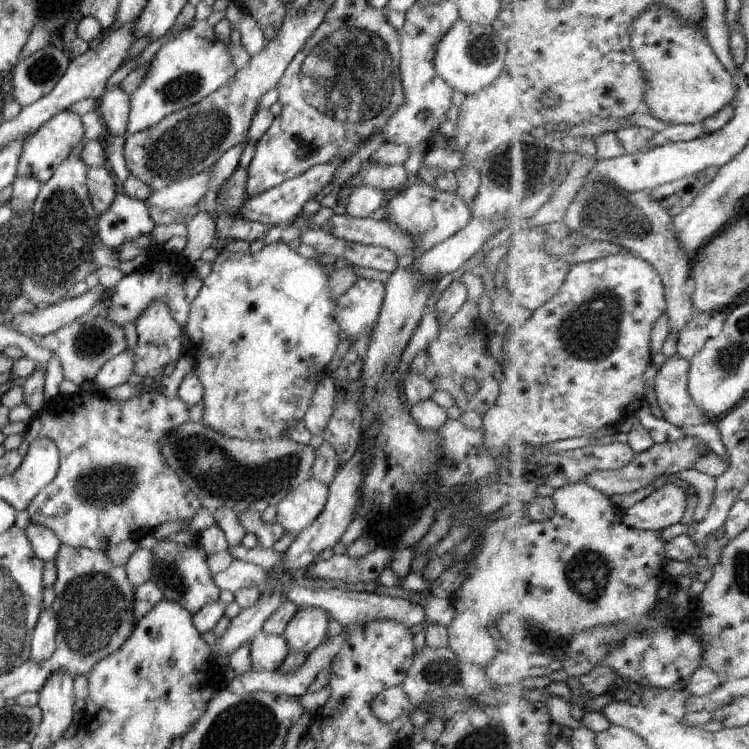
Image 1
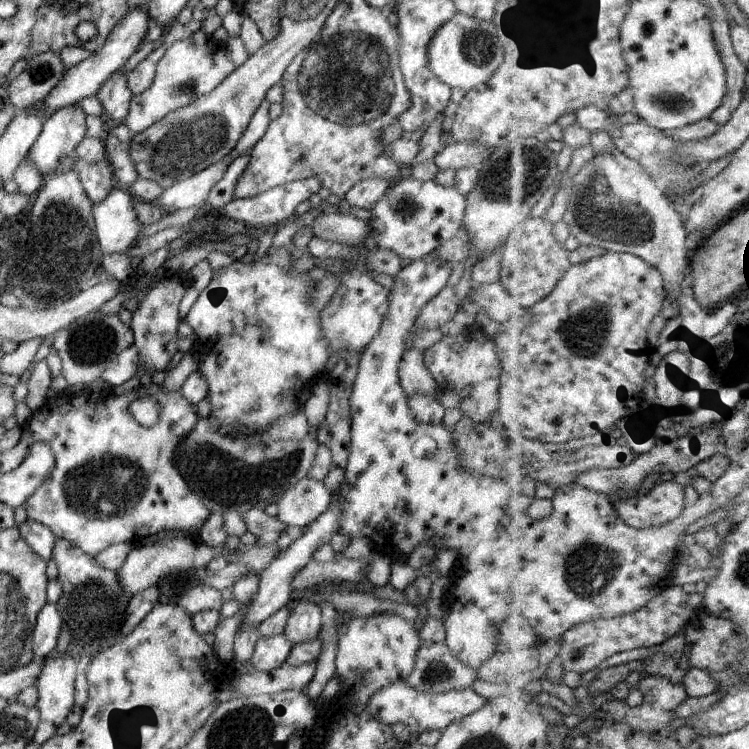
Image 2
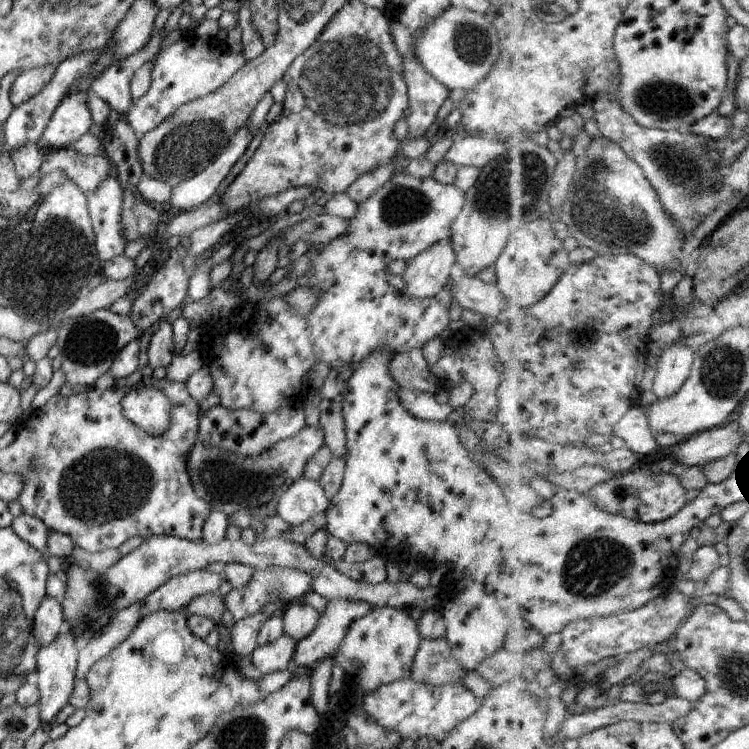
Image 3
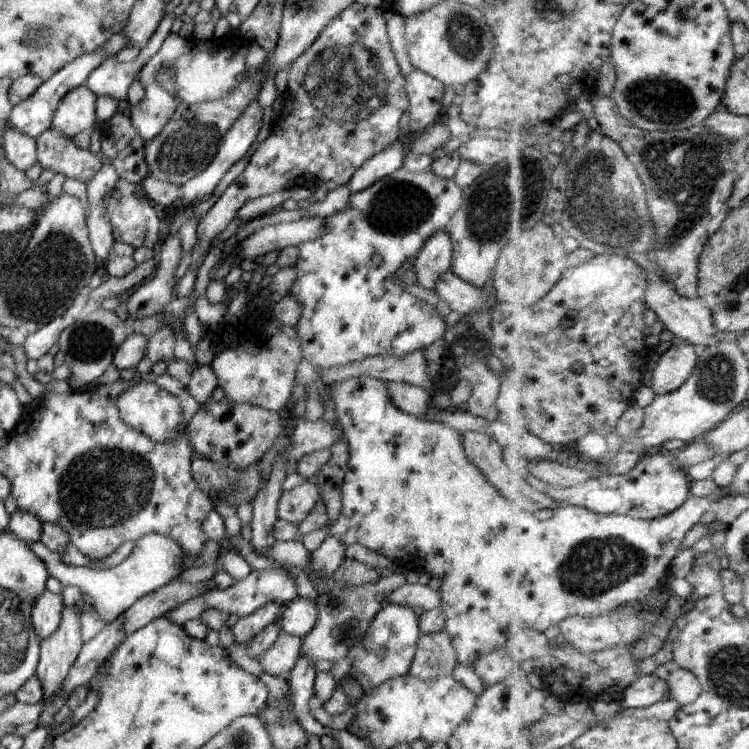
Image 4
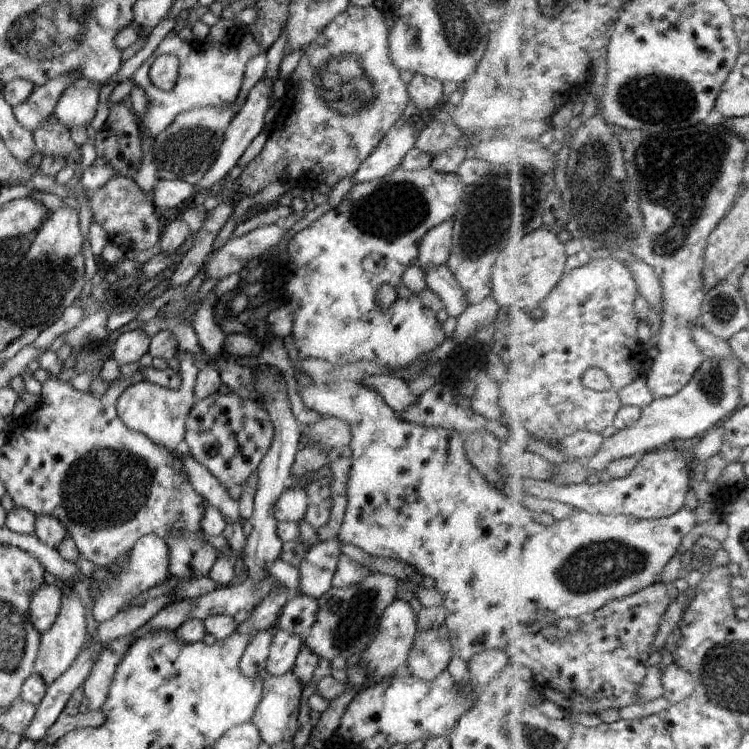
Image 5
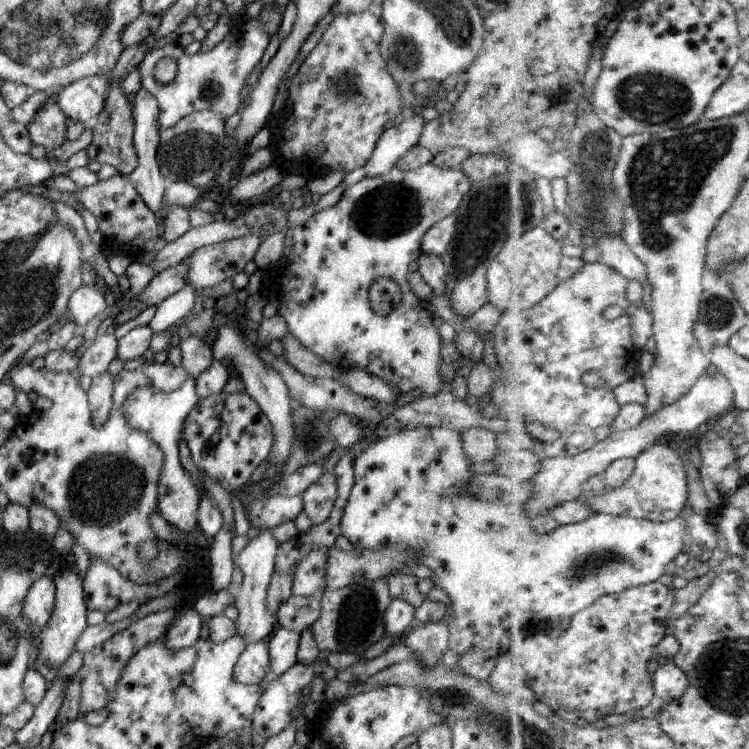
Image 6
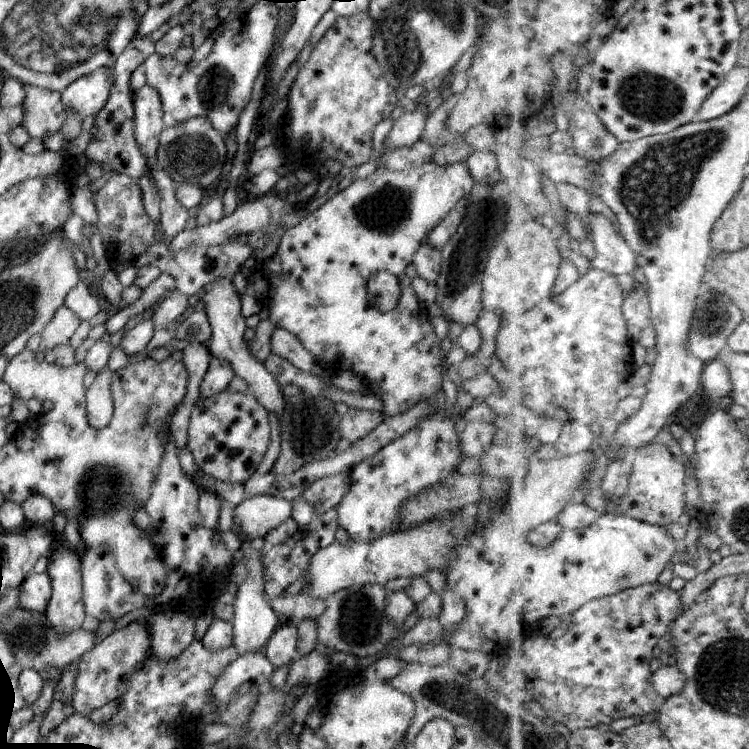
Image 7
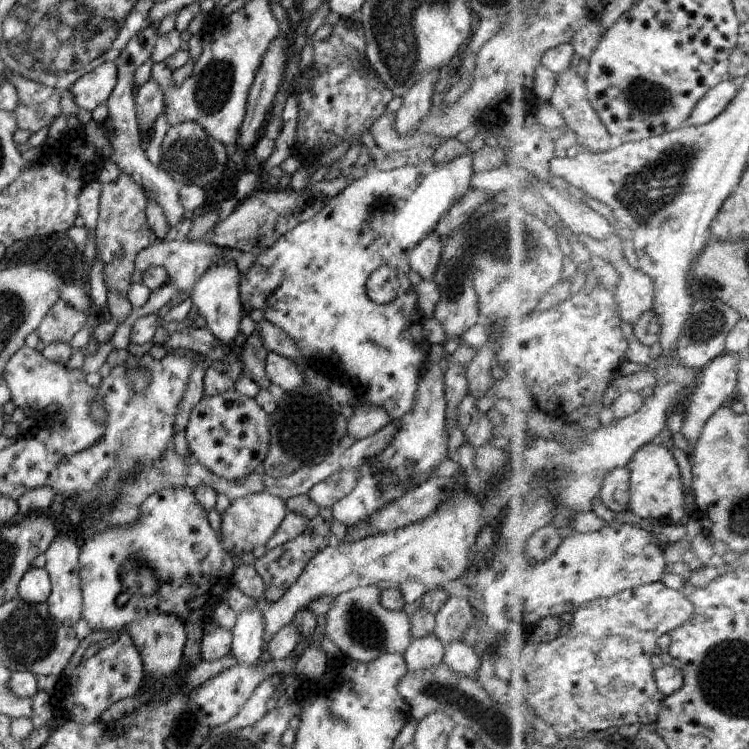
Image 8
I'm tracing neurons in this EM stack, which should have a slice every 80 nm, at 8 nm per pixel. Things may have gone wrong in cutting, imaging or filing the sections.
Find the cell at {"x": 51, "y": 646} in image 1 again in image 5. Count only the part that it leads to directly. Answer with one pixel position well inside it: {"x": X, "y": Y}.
{"x": 44, "y": 604}

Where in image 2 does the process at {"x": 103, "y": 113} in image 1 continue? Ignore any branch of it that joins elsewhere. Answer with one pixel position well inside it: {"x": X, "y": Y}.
{"x": 114, "y": 95}

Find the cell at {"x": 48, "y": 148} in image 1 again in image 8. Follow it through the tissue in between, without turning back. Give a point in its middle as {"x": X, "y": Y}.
{"x": 92, "y": 89}

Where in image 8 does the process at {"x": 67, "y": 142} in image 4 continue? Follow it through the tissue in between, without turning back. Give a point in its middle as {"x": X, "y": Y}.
{"x": 38, "y": 106}

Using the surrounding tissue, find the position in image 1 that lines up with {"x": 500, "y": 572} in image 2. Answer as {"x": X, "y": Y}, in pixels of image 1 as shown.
{"x": 500, "y": 572}

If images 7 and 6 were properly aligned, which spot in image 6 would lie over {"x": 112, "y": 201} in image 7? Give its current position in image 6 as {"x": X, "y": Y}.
{"x": 112, "y": 201}

